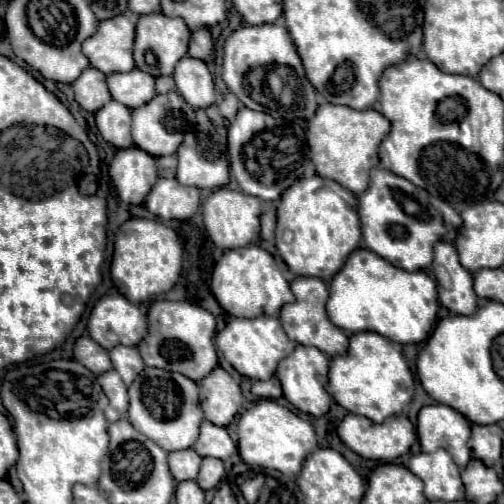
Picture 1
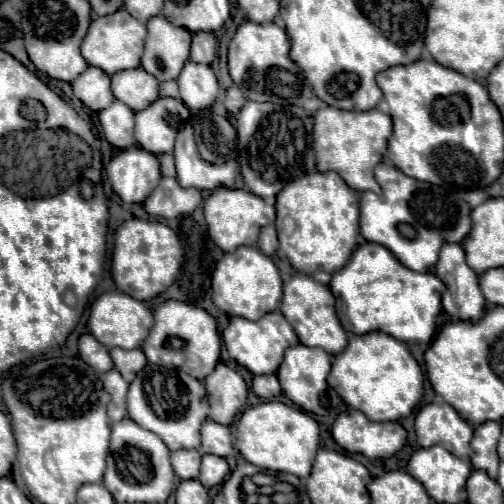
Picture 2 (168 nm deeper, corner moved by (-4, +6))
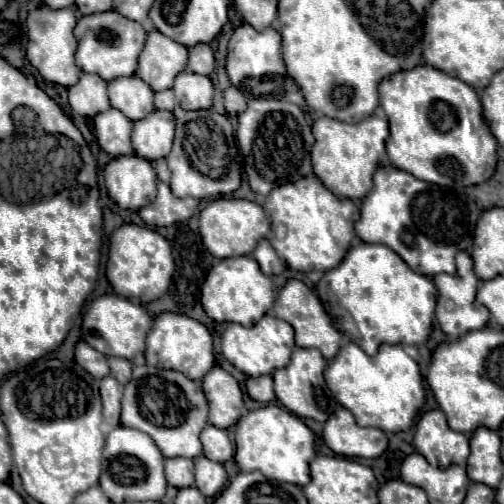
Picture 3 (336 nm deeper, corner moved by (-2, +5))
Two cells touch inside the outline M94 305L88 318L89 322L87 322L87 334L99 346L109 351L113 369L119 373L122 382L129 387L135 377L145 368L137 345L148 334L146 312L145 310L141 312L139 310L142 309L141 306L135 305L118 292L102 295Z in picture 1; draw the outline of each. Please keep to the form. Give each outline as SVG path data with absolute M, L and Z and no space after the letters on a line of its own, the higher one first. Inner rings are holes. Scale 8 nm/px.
M121 293L104 294L94 303L86 331L99 346L111 351L117 345L136 346L148 334L145 310Z
M117 345L109 351L109 356L113 369L119 373L122 382L128 387L145 368L141 354L136 346Z

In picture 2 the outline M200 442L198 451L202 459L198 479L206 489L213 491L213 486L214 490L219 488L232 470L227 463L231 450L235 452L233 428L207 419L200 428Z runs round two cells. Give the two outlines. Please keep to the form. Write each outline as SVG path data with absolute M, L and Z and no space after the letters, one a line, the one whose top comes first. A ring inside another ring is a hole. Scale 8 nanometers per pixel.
M211 419L205 420L200 428L200 442L198 451L202 455L231 458L231 450L233 454L235 452L233 428Z
M205 454L202 455L200 473L198 479L209 491L219 488L228 477L232 466L227 466L229 458L222 458L222 456L215 456Z

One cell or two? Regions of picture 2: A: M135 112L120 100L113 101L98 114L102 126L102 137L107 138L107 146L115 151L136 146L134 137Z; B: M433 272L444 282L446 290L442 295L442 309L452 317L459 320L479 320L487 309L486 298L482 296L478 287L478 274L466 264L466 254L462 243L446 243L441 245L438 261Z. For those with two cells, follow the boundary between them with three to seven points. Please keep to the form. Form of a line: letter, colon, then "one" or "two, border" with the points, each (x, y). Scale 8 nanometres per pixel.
A: one
B: one

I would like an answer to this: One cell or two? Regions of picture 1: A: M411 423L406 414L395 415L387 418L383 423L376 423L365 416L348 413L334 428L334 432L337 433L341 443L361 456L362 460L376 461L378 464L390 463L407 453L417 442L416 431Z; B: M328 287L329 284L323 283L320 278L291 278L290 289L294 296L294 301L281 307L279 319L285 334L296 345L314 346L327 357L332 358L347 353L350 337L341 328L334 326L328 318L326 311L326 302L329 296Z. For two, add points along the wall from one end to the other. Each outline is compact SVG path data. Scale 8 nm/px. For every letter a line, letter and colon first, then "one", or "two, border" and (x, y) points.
A: one
B: one

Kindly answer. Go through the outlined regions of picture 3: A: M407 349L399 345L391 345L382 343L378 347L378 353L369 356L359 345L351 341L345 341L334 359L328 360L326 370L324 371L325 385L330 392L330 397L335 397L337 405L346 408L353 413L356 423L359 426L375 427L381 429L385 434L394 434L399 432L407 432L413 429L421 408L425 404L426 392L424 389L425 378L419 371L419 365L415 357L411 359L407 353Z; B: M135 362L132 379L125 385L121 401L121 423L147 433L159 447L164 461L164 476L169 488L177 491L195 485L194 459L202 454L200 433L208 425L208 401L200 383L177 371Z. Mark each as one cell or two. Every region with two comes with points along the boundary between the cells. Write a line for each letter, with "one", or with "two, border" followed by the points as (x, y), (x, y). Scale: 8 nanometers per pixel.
A: one
B: two, border (166, 458), (184, 456), (193, 460)

